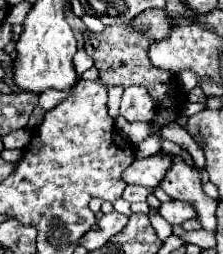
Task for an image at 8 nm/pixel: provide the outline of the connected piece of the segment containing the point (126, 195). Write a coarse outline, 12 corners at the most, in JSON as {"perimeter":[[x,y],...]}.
{"perimeter":[[127,185],[123,199],[129,203],[146,202],[147,188]]}

